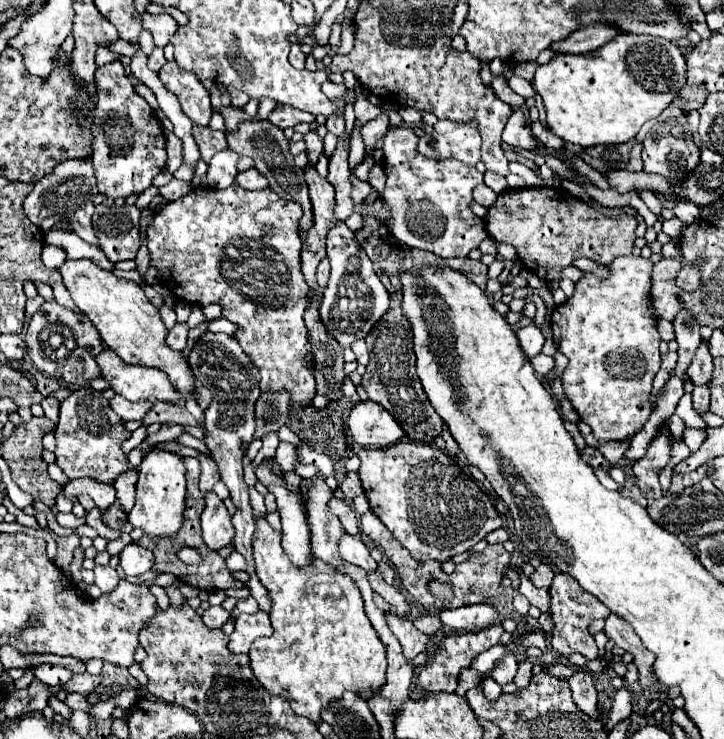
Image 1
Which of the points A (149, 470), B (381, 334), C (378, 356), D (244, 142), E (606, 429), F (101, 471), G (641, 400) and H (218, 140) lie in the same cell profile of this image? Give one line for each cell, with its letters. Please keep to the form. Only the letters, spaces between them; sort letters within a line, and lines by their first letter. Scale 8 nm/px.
A
B C
D
E G
F
H

